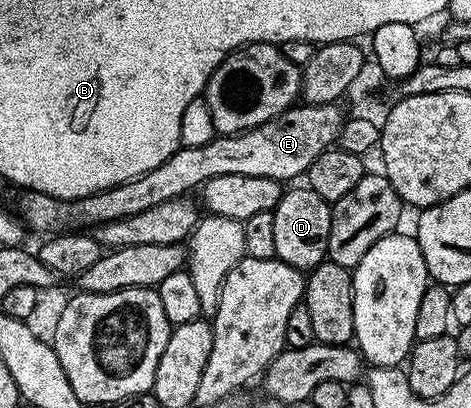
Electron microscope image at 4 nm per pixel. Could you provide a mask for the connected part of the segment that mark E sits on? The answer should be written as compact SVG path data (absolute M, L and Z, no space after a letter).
M300 103L248 132L238 132L235 136L216 135L215 139L205 142L205 146L180 146L172 156L165 158L165 162L161 162L161 166L157 166L157 170L149 170L129 182L85 198L58 200L44 192L27 190L20 195L23 197L19 200L17 212L32 233L91 230L105 222L117 222L117 218L142 214L153 206L161 206L161 202L187 196L194 188L195 191L202 189L209 178L221 178L221 174L245 174L253 180L265 178L280 182L294 176L302 177L315 159L338 141L345 119L345 113L339 107L338 103Z

